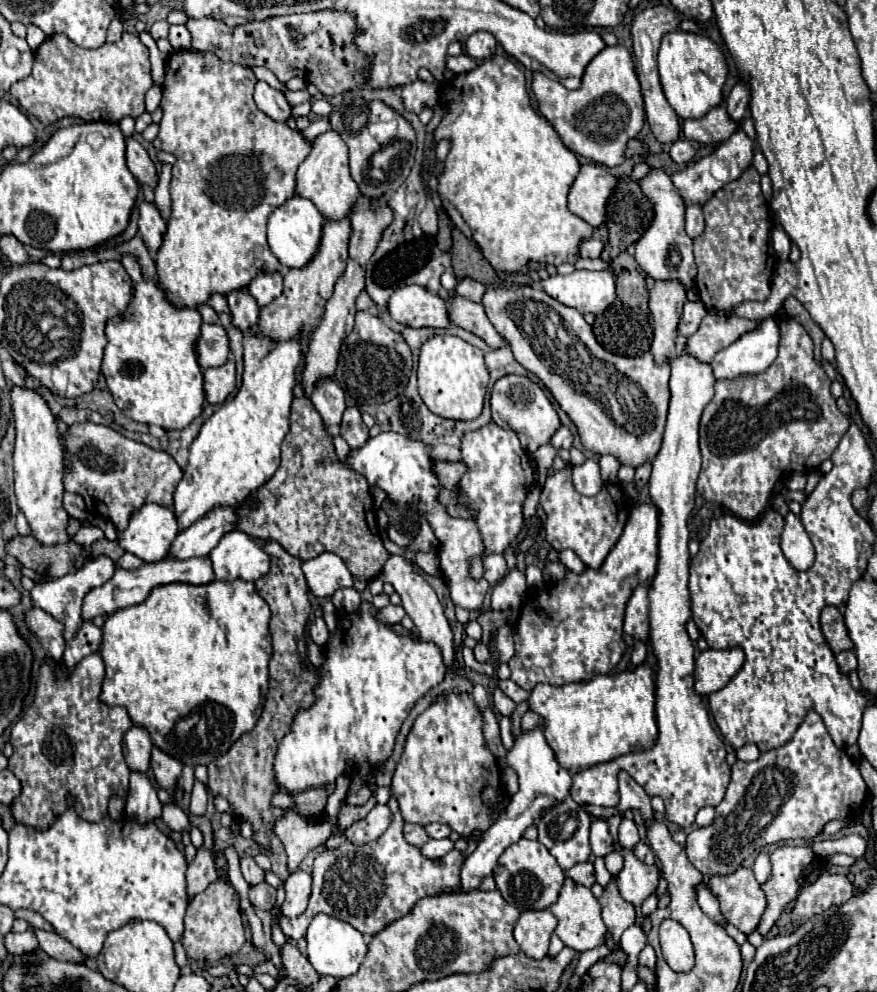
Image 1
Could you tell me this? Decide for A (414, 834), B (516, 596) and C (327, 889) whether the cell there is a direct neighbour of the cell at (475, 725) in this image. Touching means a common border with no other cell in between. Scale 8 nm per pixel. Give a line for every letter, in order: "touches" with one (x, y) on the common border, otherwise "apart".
A: touches (415, 822)
B: apart
C: touches (398, 807)

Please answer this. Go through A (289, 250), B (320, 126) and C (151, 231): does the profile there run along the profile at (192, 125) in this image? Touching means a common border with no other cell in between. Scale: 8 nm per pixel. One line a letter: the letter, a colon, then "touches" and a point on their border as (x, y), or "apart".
A: touches (266, 233)
B: touches (305, 136)
C: touches (162, 239)

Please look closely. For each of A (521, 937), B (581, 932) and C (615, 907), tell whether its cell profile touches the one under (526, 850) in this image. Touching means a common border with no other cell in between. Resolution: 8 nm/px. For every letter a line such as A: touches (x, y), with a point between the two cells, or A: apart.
A: touches (534, 909)
B: touches (558, 893)
C: apart

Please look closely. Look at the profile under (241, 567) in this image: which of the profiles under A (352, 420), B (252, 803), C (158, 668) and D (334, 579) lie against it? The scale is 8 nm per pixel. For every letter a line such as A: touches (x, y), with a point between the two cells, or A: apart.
A: apart
B: touches (269, 565)
C: touches (234, 579)
D: apart

